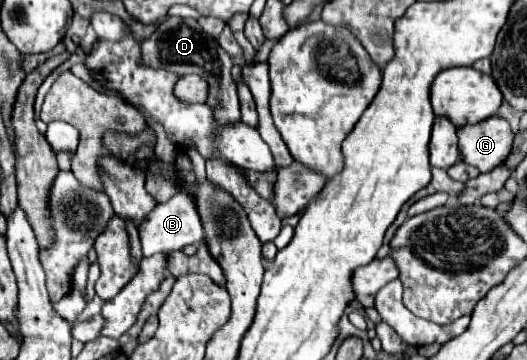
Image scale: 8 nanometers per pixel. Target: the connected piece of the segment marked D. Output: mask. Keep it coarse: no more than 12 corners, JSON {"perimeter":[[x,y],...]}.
{"perimeter":[[167,17],[141,63],[207,81],[217,123],[239,123],[231,57],[195,19]]}

